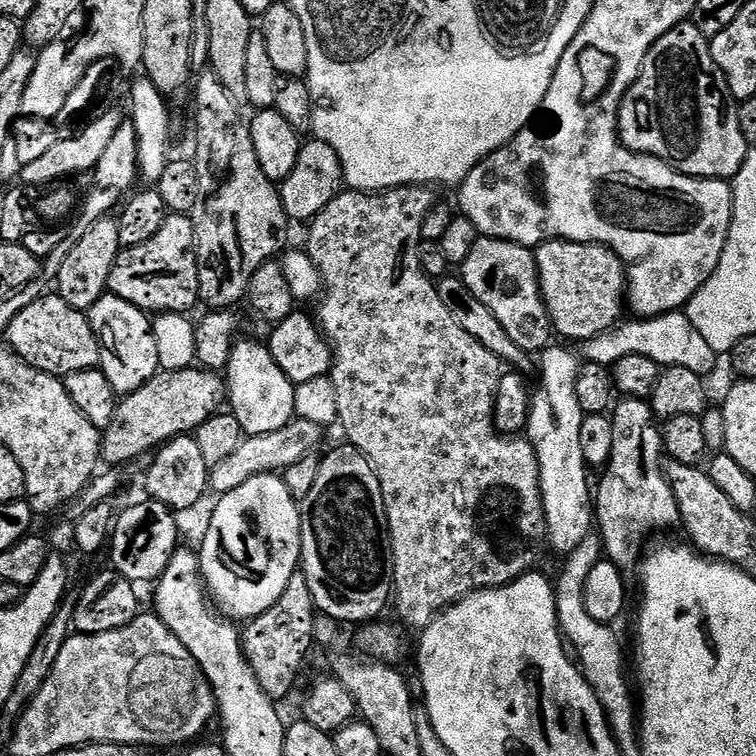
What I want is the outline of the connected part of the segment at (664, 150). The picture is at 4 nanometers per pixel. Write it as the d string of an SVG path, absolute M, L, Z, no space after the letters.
M685 22L672 28L646 54L646 62L633 82L631 90L620 104L620 140L631 152L653 156L665 162L684 176L697 176L700 180L731 181L748 157L749 142L742 134L738 101L714 62L709 37Z

